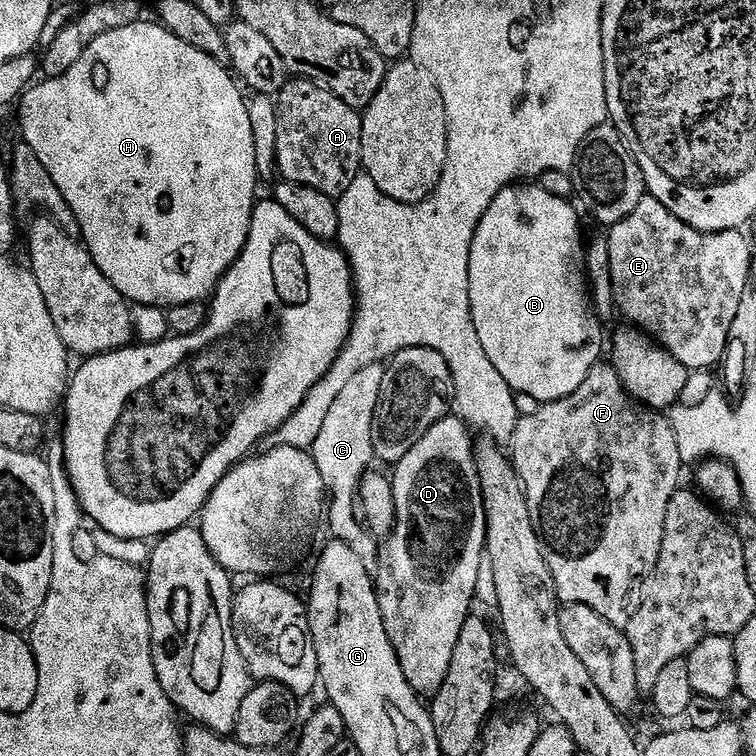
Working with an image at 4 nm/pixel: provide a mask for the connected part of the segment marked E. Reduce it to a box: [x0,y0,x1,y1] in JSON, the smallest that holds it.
[607,195,754,370]

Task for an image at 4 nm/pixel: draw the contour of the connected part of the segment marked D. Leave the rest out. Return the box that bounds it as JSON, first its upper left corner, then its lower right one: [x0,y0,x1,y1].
[374,414,488,694]

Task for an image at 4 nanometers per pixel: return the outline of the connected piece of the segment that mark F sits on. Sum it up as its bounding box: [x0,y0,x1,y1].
[510,362,682,629]

